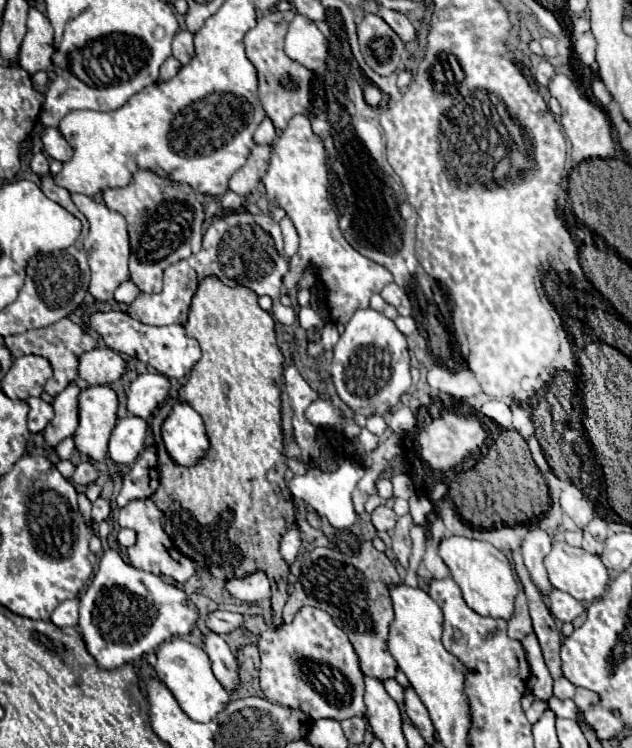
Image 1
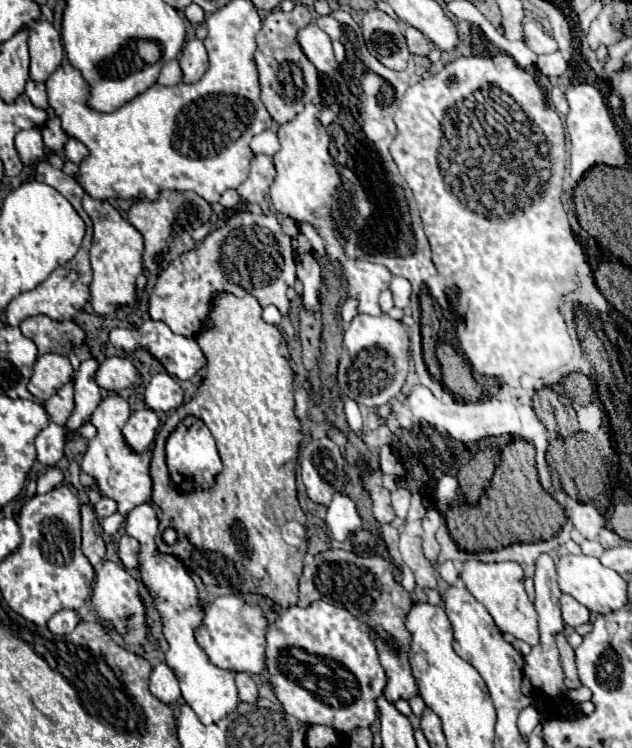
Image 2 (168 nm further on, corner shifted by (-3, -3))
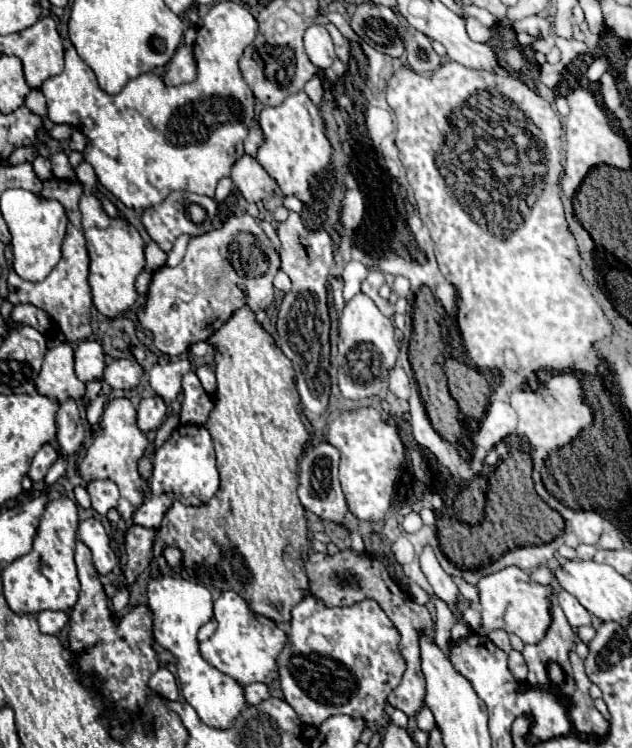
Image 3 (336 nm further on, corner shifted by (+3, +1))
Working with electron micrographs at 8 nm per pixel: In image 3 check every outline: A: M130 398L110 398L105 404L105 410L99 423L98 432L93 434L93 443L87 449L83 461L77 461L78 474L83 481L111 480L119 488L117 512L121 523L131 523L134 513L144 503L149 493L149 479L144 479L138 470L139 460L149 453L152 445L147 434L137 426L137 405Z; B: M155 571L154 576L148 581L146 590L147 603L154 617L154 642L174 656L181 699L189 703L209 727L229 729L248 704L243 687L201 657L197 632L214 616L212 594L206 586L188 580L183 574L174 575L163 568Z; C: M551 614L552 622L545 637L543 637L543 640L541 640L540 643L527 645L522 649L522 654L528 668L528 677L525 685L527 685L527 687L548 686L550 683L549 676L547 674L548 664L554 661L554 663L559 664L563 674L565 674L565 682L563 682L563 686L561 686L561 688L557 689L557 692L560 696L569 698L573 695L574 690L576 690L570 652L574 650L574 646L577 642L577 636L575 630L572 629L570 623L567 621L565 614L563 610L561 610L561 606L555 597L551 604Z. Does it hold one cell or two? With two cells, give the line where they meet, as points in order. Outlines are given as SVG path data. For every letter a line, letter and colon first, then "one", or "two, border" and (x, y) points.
A: one
B: one
C: one

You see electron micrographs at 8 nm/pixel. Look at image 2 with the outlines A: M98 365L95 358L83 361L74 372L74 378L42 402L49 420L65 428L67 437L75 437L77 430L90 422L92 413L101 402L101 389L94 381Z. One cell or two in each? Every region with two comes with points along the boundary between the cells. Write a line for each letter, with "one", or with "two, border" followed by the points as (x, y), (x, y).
A: two, border (73, 379), (73, 404), (64, 427)

